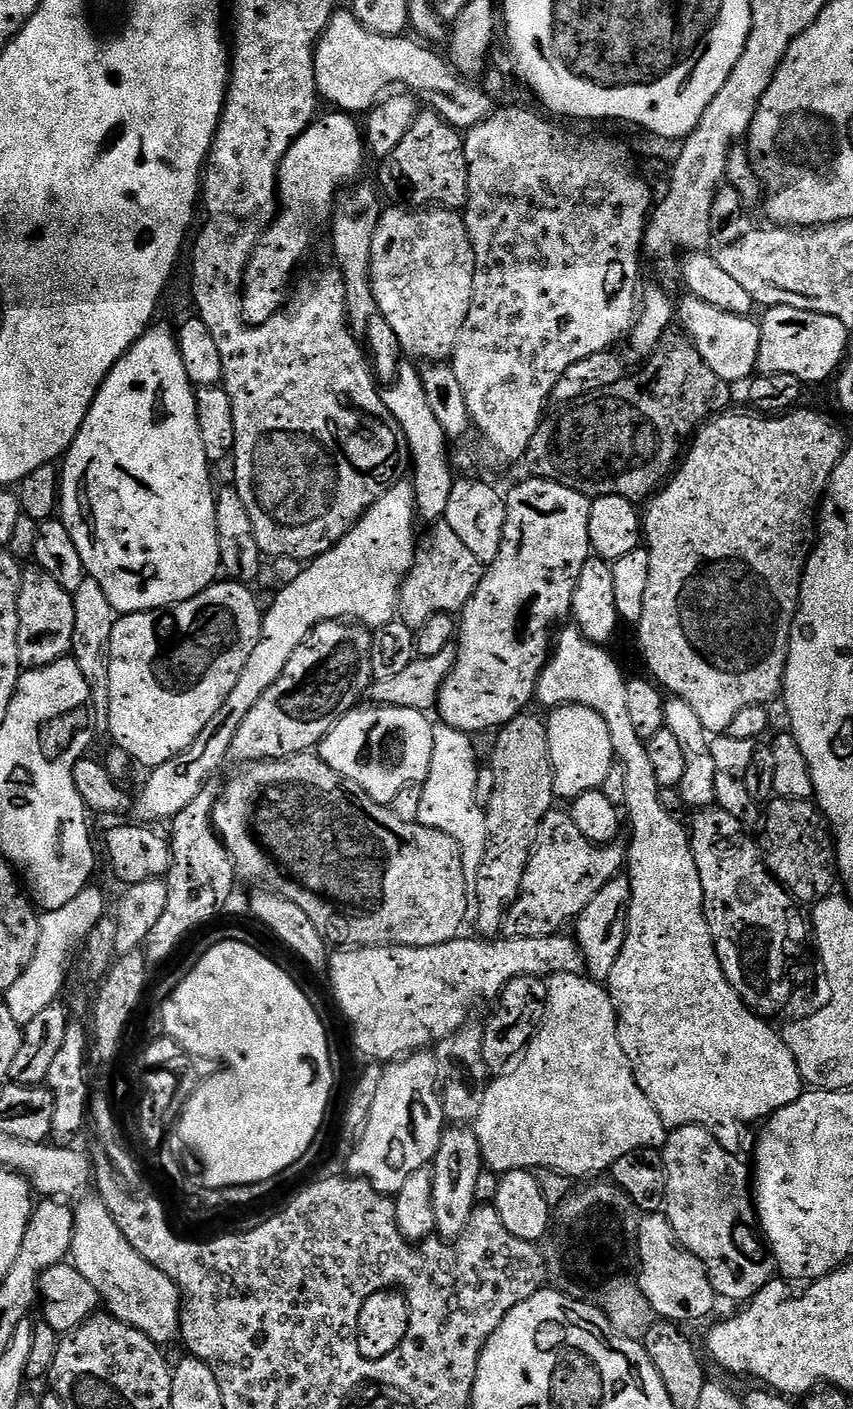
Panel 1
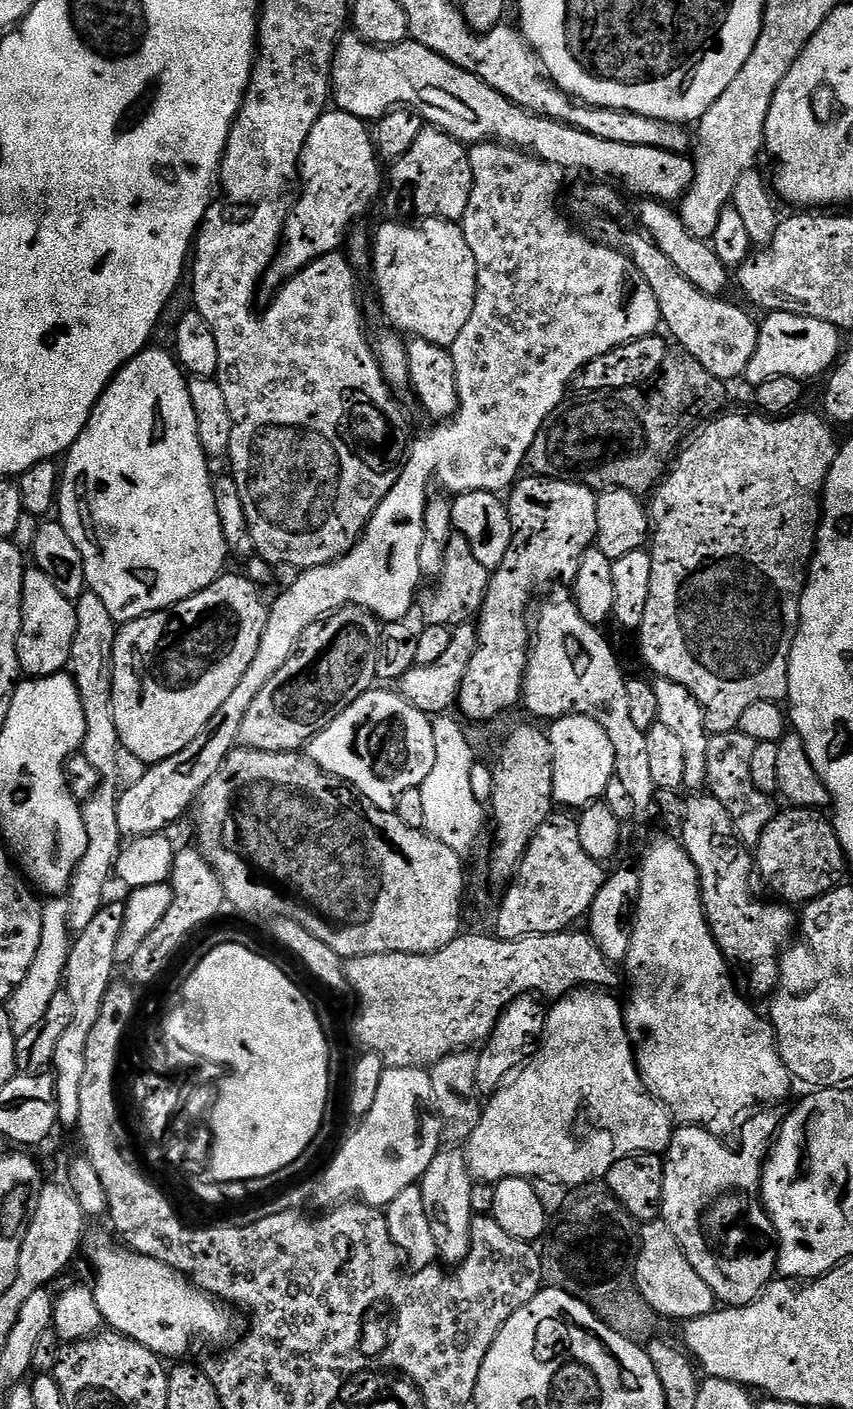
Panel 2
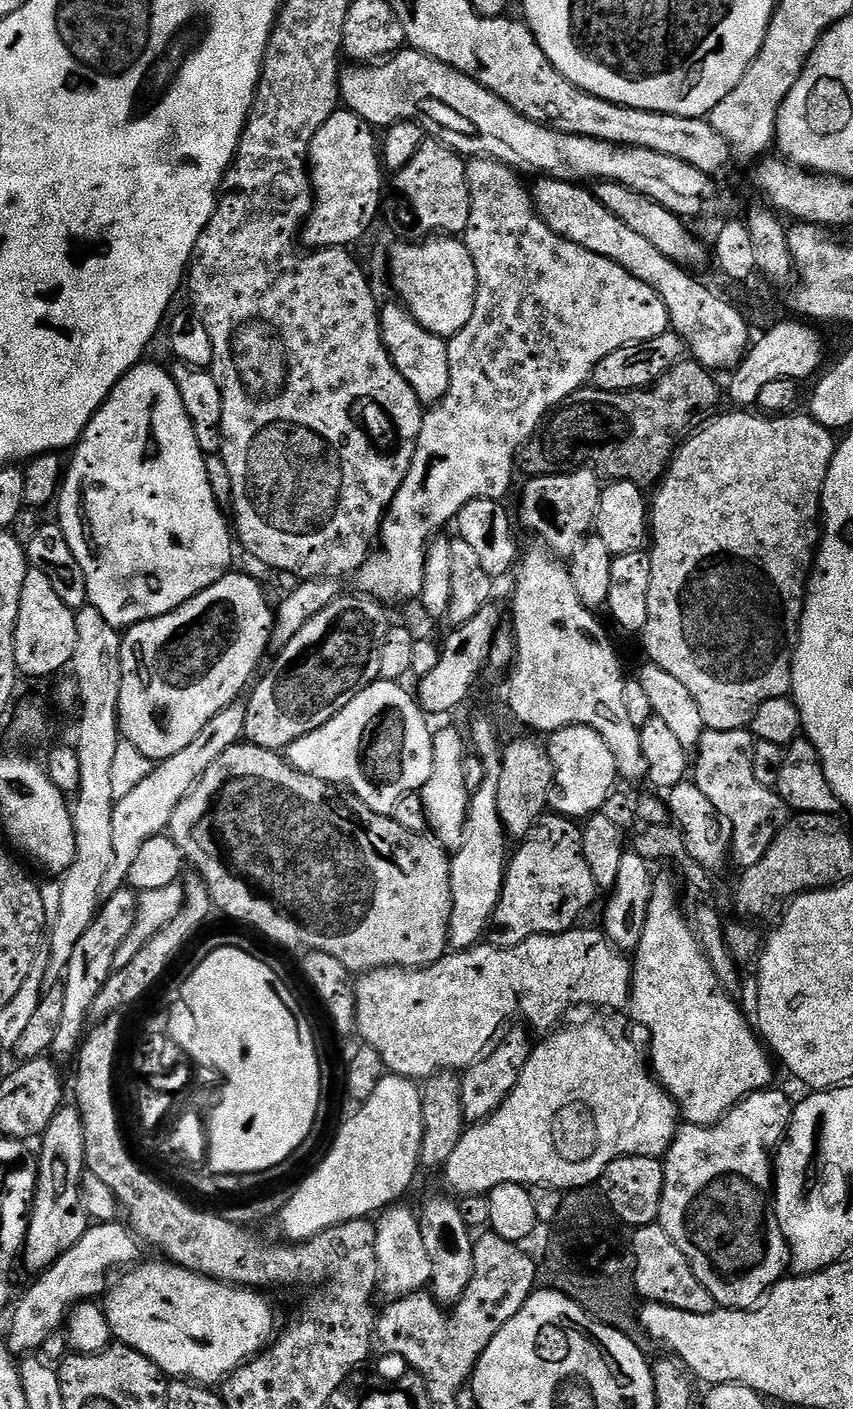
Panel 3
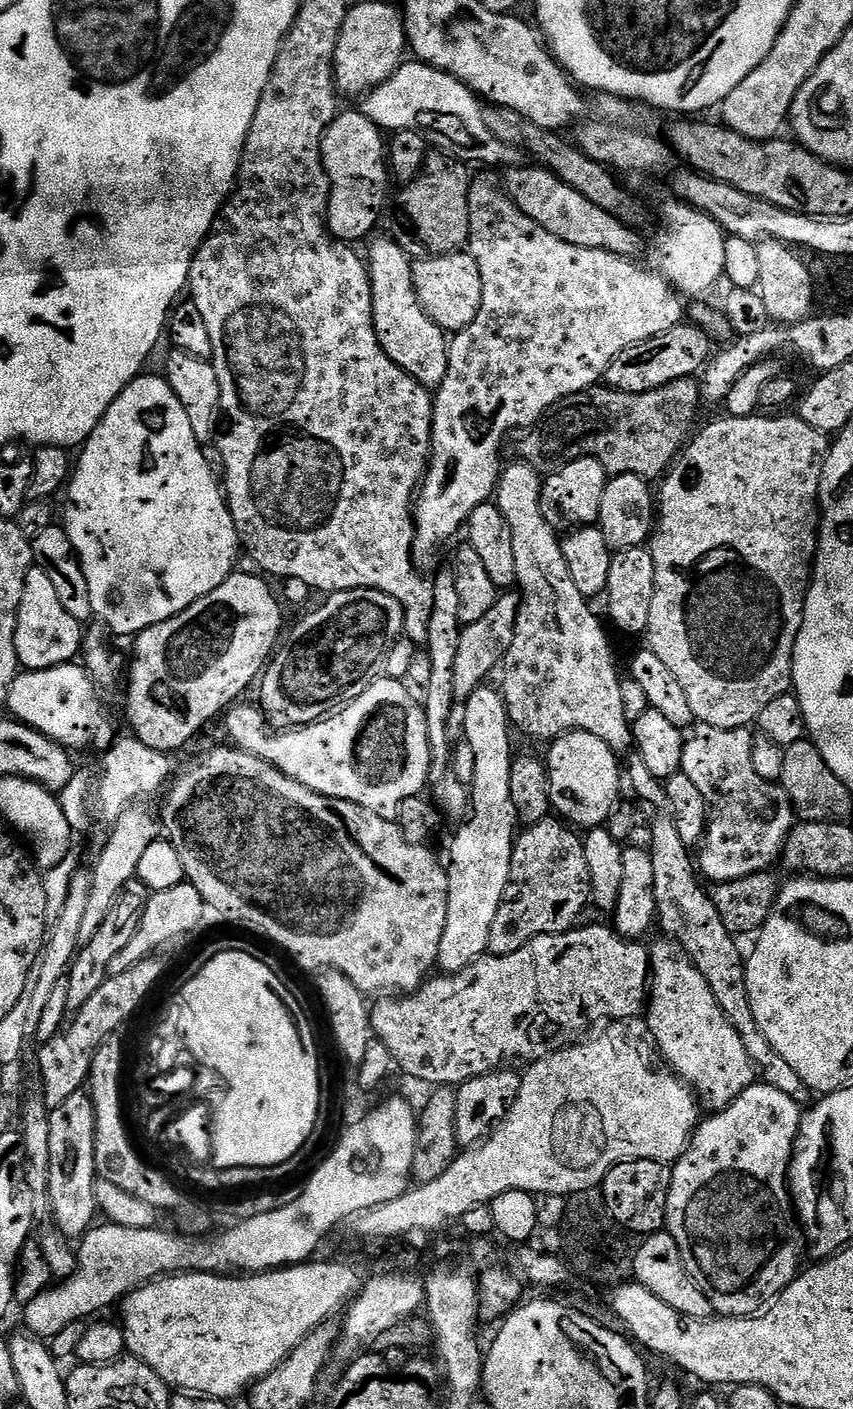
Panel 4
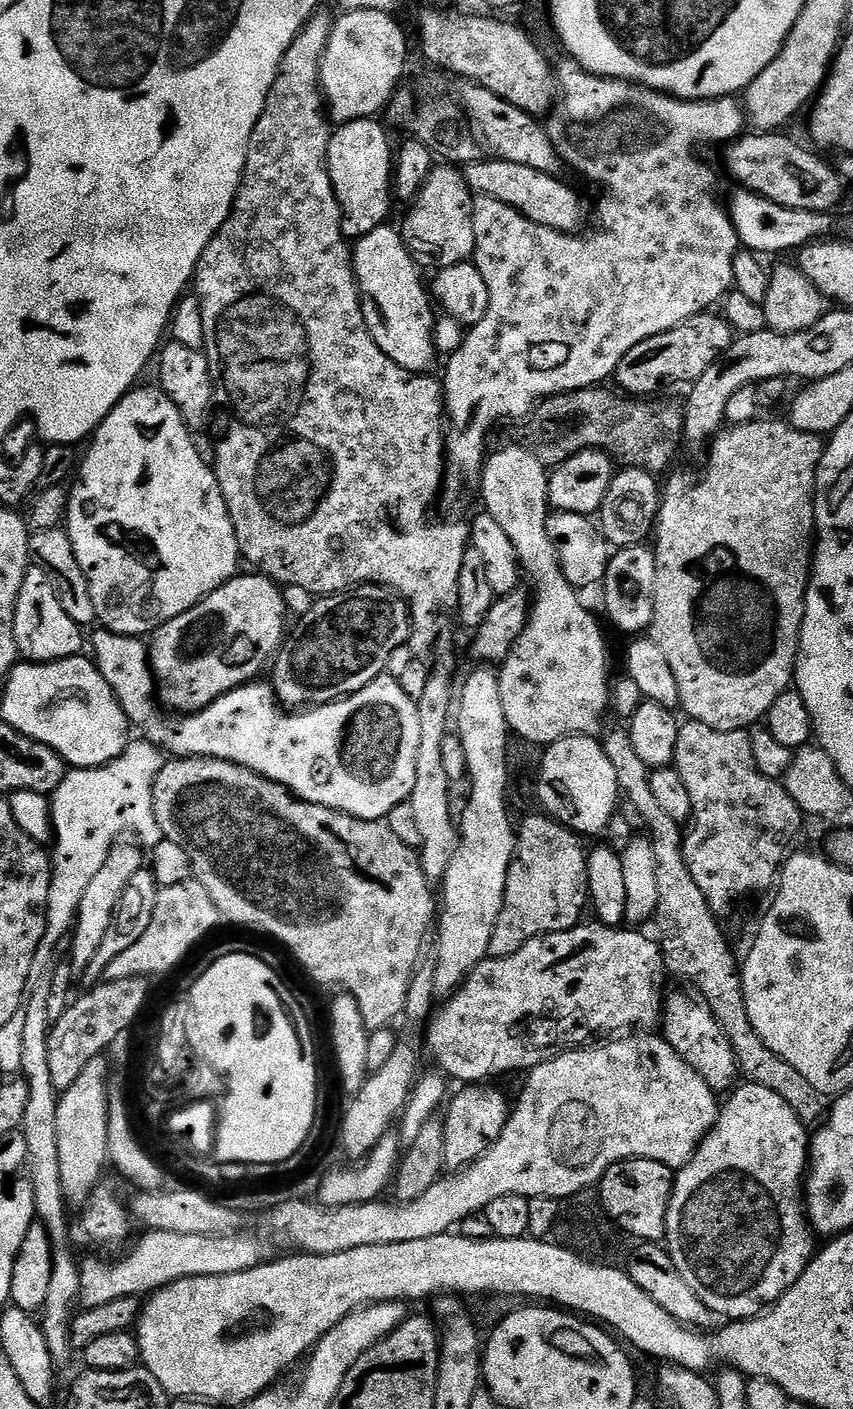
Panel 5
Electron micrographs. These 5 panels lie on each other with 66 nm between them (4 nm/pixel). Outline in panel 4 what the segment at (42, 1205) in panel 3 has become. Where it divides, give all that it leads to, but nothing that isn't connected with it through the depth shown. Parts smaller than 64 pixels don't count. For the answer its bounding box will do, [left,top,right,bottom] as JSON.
[50,1091,98,1237]

